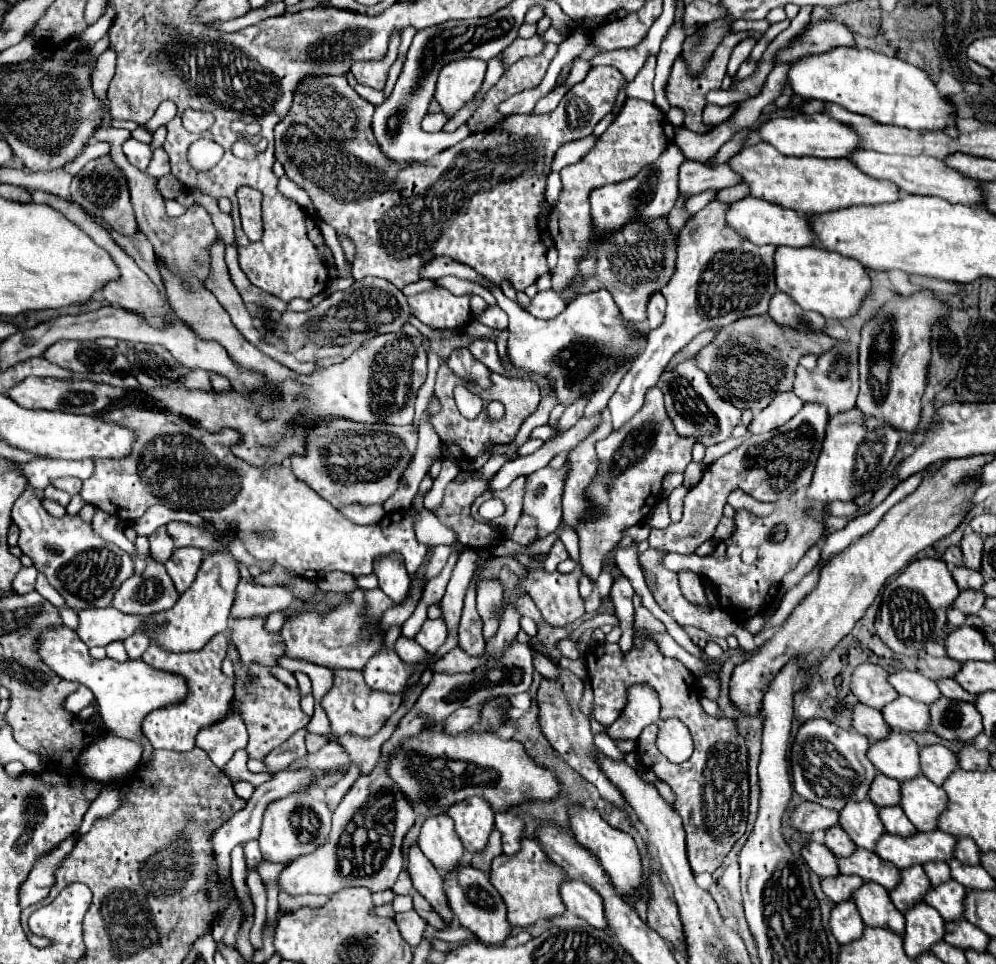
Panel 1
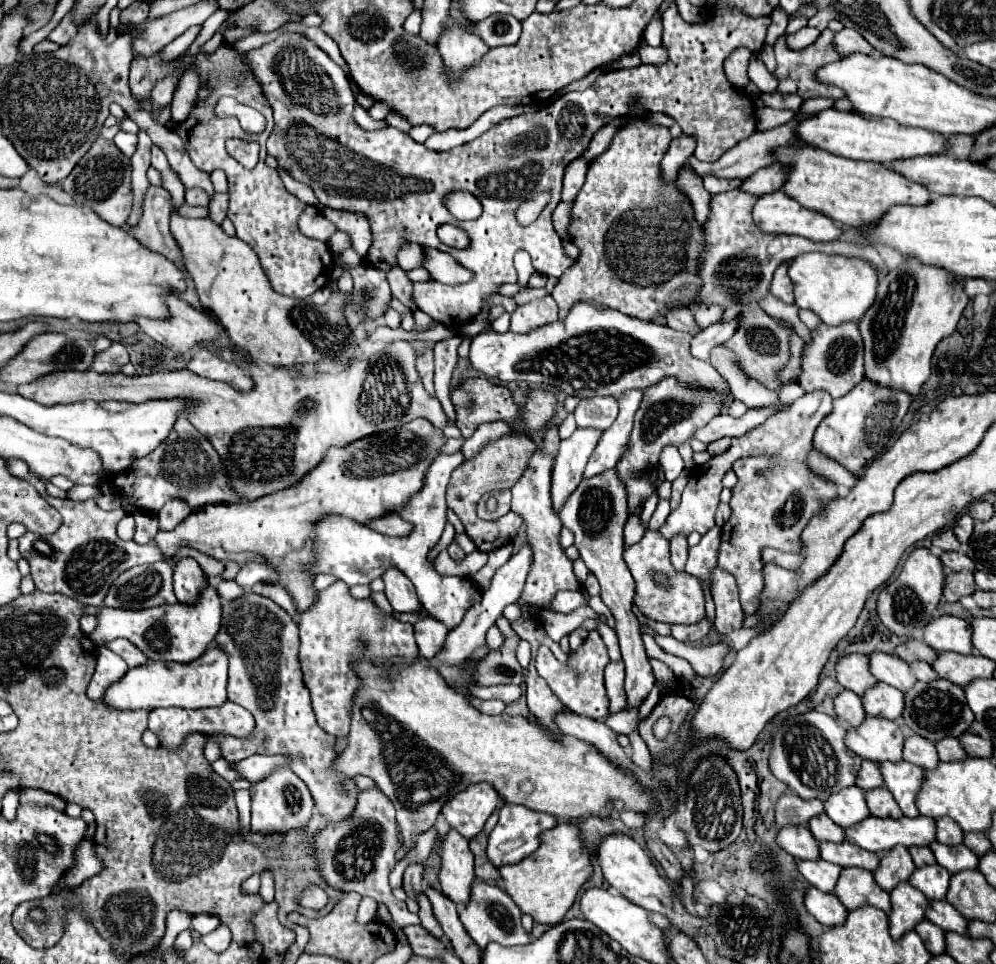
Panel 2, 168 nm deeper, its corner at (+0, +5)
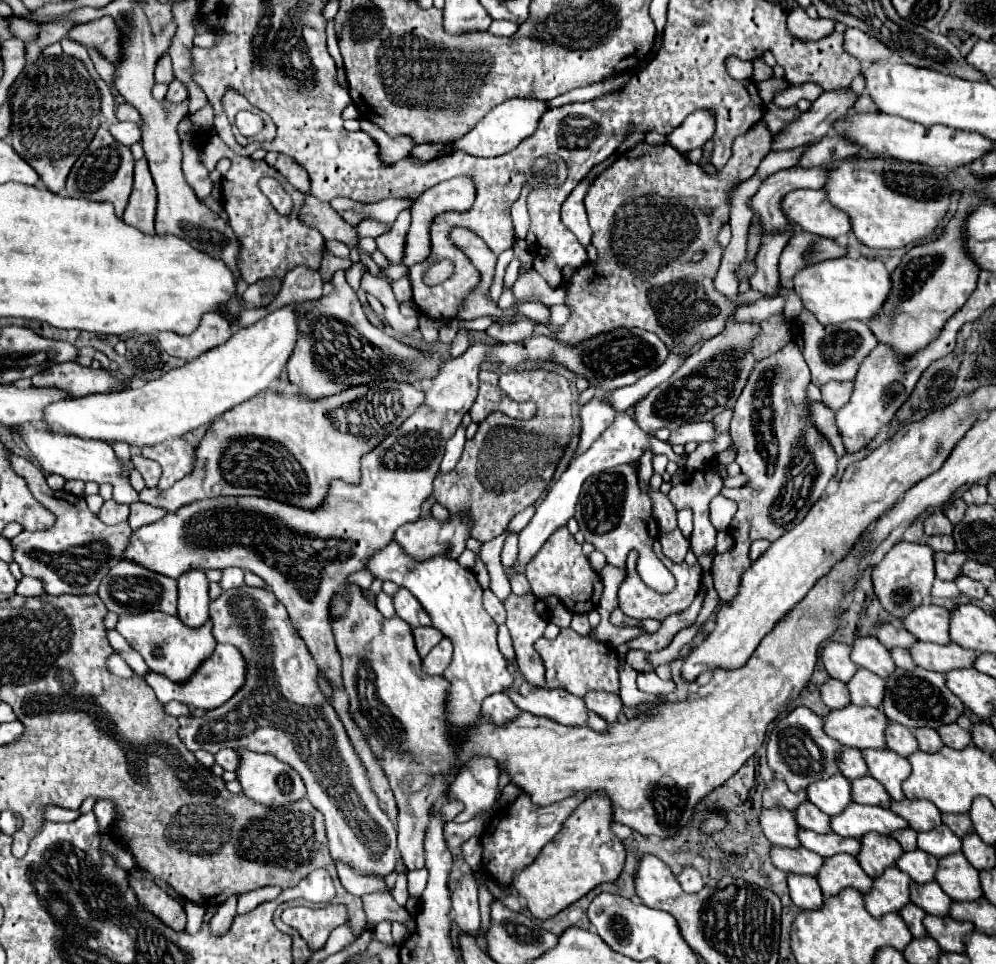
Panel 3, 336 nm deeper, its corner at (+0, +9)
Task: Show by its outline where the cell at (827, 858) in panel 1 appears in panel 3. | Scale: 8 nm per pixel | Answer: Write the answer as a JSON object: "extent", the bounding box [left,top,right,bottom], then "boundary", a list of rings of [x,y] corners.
{"extent":[760,808,800,848],"boundary":[[[774,808],[774,810],[762,810],[760,818],[762,832],[774,846],[784,846],[784,848],[796,848],[800,846],[798,840],[798,822],[796,816],[788,810]]]}

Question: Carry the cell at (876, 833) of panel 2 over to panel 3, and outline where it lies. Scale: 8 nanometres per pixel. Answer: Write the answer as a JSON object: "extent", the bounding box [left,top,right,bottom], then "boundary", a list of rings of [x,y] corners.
{"extent":[832,802,910,838],"boundary":[[[856,802],[838,814],[838,818],[832,818],[832,830],[844,838],[862,838],[868,832],[888,836],[904,828],[910,828],[910,824],[892,810],[880,806],[862,806]]]}

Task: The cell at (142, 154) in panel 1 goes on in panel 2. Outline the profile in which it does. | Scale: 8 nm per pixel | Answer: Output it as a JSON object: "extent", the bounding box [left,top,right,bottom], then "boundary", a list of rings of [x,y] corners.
{"extent":[114,130,138,156],"boundary":[[[122,130],[114,136],[114,144],[116,144],[126,156],[132,156],[132,154],[134,154],[136,142],[138,142],[136,134],[128,134],[128,132],[122,132]]]}

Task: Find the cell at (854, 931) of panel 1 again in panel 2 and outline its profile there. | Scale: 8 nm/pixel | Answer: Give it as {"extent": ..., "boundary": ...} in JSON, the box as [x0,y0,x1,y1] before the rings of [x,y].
{"extent":[804,888,848,926],"boundary":[[[818,888],[806,890],[804,906],[824,926],[840,926],[848,916],[848,910],[840,904],[838,898],[834,898],[834,894],[820,892]]]}

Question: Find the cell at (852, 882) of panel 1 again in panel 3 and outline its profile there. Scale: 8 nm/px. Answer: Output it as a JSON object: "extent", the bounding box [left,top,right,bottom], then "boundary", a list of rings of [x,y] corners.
{"extent":[770,846,824,876],"boundary":[[[774,846],[772,852],[770,852],[770,858],[774,862],[774,866],[778,866],[780,870],[788,872],[788,874],[808,874],[808,876],[816,876],[818,870],[822,868],[824,860],[806,850],[806,848],[780,848],[780,846]]]}

